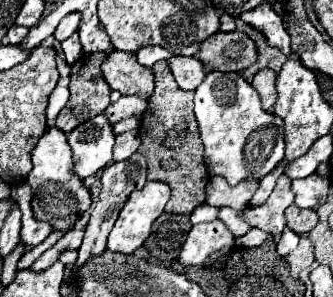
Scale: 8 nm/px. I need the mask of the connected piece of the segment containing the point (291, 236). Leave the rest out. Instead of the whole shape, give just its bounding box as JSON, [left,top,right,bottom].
[276,229,300,257]

